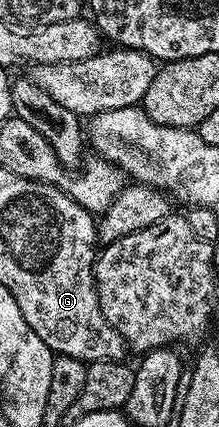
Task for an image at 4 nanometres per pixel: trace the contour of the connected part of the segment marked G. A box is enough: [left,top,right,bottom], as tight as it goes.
[18,188,126,363]

